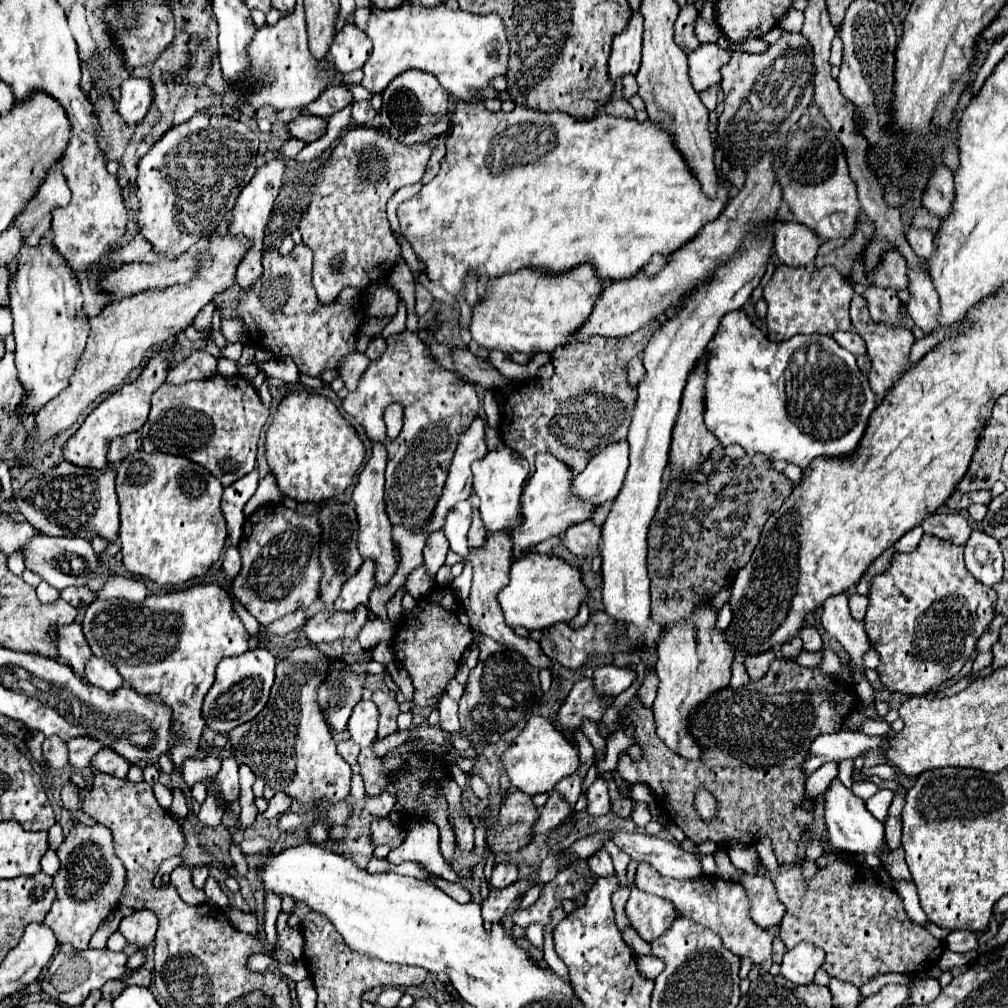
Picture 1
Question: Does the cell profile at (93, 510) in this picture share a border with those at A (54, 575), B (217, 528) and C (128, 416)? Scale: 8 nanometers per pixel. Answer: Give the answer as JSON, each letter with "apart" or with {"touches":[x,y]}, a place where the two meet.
{"A":{"touches":[65,536]},"B":{"touches":[117,501]},"C":{"touches":[85,466]}}

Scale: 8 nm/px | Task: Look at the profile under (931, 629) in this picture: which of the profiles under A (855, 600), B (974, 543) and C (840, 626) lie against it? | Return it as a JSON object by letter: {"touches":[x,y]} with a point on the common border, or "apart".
{"A":{"touches":[866,608]},"B":{"touches":[970,571]},"C":{"touches":[866,634]}}

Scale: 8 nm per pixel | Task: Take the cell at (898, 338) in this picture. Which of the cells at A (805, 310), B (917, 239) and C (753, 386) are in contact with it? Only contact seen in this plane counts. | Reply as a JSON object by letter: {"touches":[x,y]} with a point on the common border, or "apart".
{"A":{"touches":[849,311]},"B":"apart","C":{"touches":[871,389]}}

